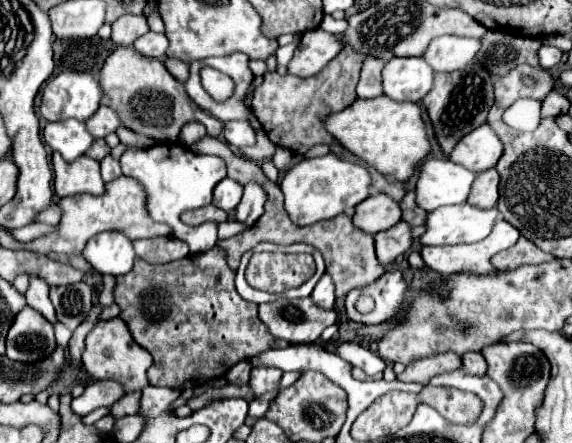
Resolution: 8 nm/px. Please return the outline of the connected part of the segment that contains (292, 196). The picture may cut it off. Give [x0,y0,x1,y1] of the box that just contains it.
[280,153,370,225]

